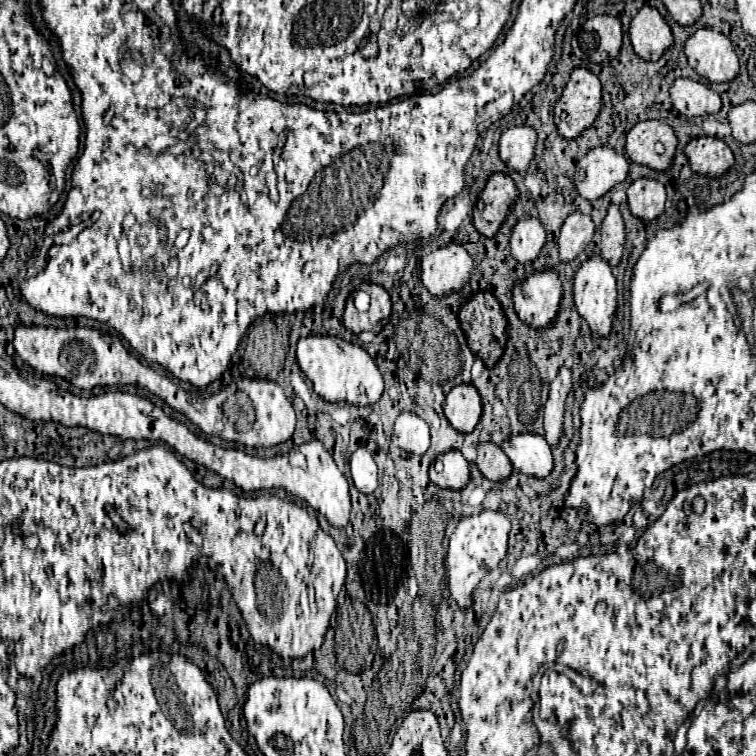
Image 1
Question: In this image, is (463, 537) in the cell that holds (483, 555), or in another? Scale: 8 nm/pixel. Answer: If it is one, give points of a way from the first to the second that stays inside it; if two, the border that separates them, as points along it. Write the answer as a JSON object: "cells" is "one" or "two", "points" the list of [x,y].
{"cells":"one","points":[[476,546]]}

